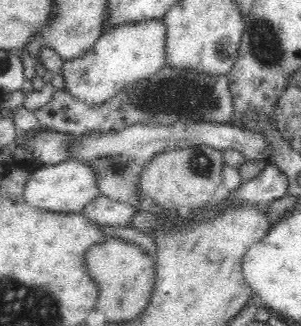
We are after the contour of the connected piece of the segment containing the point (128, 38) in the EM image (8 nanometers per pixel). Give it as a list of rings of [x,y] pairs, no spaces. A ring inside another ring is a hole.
[[[163,19],[137,24],[122,24],[104,32],[92,49],[81,57],[64,60],[60,66],[64,91],[94,107],[105,104],[115,95],[140,80],[150,80],[164,66],[165,27]]]

